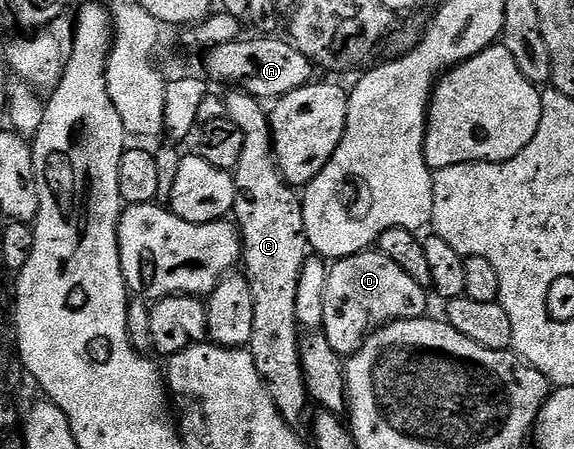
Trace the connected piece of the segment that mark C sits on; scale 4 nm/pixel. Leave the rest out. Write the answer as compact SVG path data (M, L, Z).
M234 89L225 94L226 116L236 127L240 127L240 135L244 135L244 147L240 150L240 159L232 170L236 199L232 210L236 222L238 236L242 238L241 268L247 283L252 287L252 339L249 351L256 363L256 371L260 371L260 379L276 405L276 411L291 427L306 417L306 405L311 404L310 396L306 393L304 371L300 363L300 326L296 317L296 291L300 284L301 269L308 258L306 232L304 231L304 211L299 190L293 185L286 184L282 172L274 158L274 137L270 134L270 118L267 110L262 110L263 102L243 89Z

